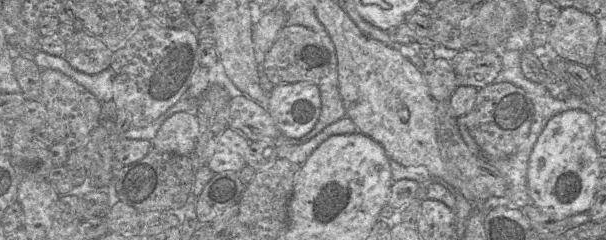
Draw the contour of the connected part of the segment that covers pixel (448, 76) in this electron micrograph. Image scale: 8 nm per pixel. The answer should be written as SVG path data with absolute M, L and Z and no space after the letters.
M437 56L424 64L421 73L429 94L436 101L446 101L457 87L457 81L451 61Z

